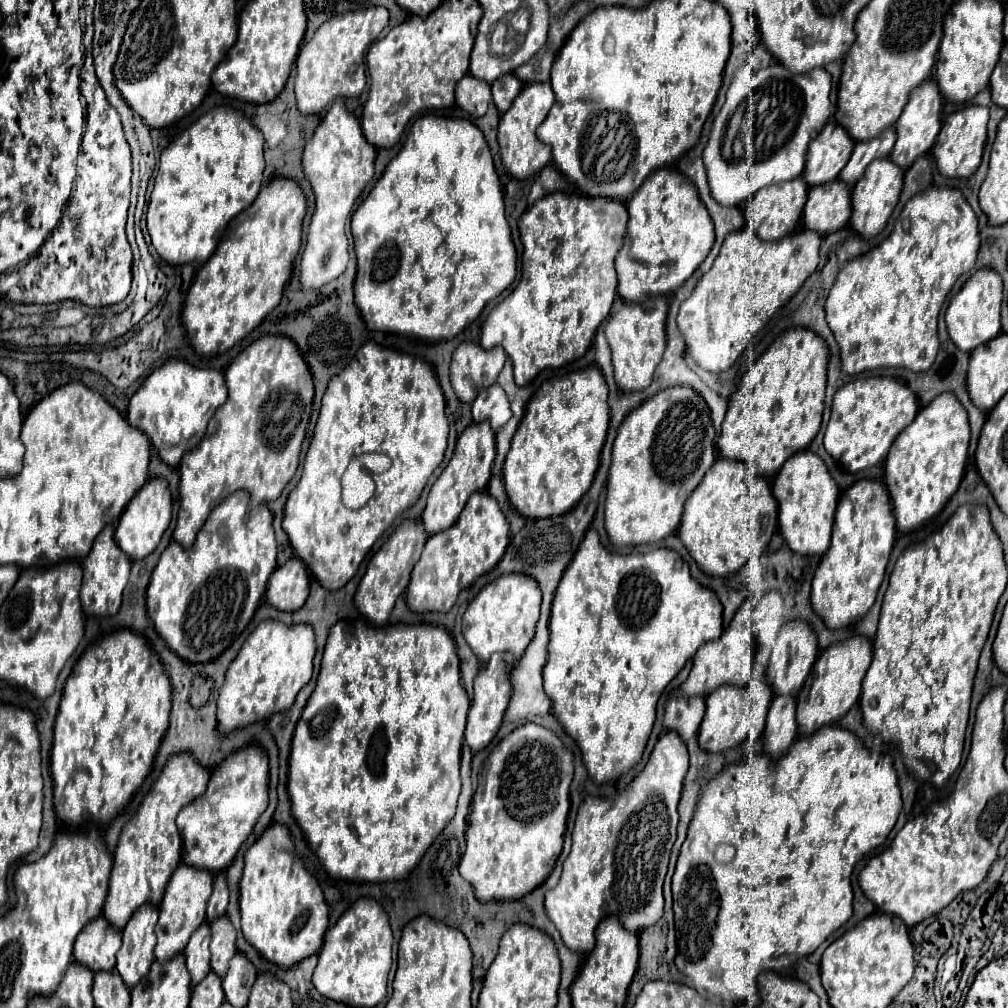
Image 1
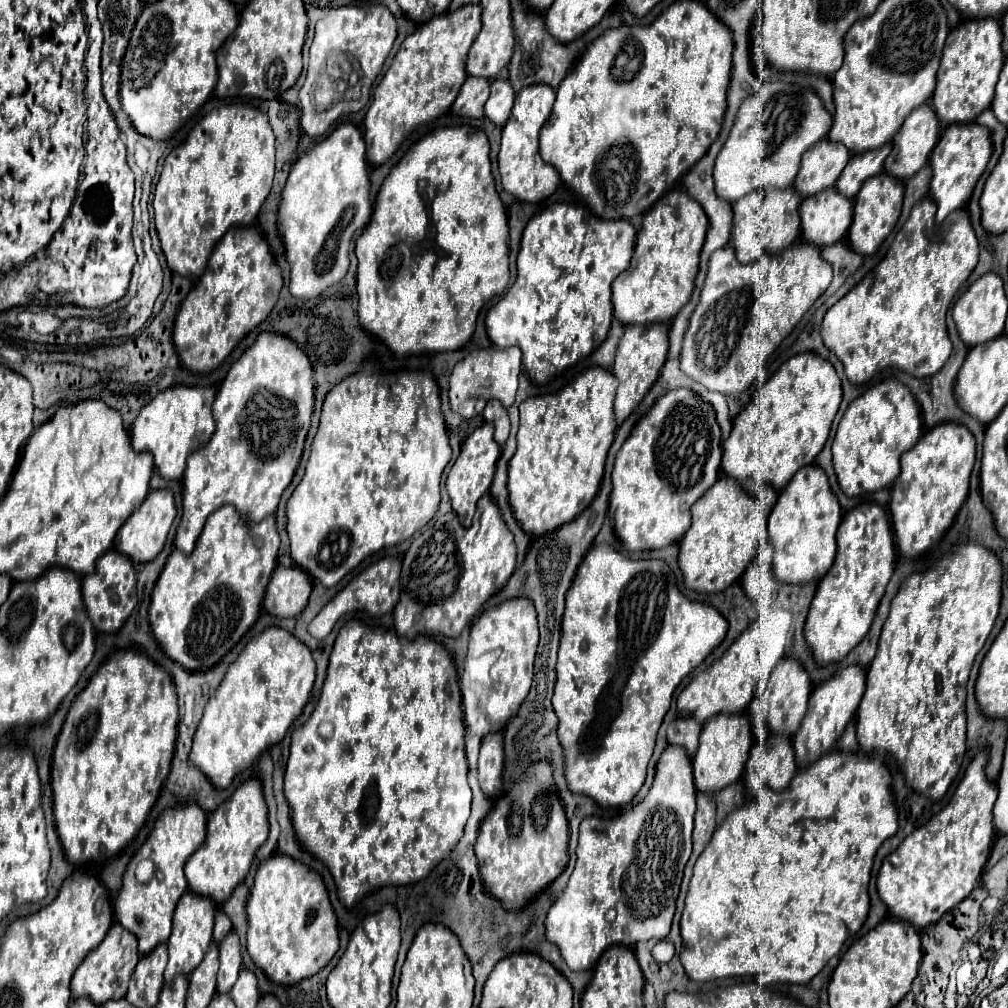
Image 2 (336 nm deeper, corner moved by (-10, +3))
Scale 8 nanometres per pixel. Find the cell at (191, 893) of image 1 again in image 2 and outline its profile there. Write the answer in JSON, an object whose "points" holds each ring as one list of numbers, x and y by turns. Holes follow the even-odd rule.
{"points":[[189,891,181,897,181,901,177,903,175,915,173,915,173,931,171,931,171,937,167,941,169,963,165,967,165,983,171,983,177,975,189,975,201,963,201,959,211,943,213,917,215,917,213,901,205,899,203,895,193,895]]}

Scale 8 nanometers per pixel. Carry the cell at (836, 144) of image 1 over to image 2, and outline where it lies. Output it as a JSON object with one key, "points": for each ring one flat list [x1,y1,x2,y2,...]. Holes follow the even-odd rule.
{"points":[[827,137,805,151,801,169,795,177,795,189,803,195,815,195,817,191,835,187,841,171,849,161,849,149,841,143,833,143]]}

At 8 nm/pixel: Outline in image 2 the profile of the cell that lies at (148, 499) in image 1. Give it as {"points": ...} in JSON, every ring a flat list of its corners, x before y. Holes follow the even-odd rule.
{"points":[[171,489,151,491,147,495,145,503,125,521,125,527,121,527,121,531,117,533,117,541,119,541,117,551,121,551,123,555,129,555,129,559,133,559,133,563,153,561,165,545,165,539,173,525,175,515,177,515,177,511,175,511,175,501,173,501,173,491]]}

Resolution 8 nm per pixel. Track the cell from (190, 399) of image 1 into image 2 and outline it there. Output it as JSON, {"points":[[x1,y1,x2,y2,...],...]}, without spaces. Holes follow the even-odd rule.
{"points":[[173,385,157,393,137,415,131,429,131,443,135,451,149,451,155,457,155,467,165,479,181,479,187,455,207,443,215,431,211,405,215,399,213,387]]}

